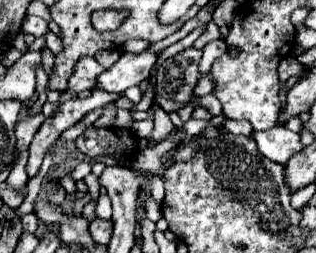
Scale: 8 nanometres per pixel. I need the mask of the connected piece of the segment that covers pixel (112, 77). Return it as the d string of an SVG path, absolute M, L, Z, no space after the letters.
M142 51L138 55L122 53L120 59L110 69L106 69L104 73L98 75L98 79L96 79L98 87L120 95L128 87L140 85L148 77L152 65L156 63L156 57L158 57L158 53L152 53L152 51Z

